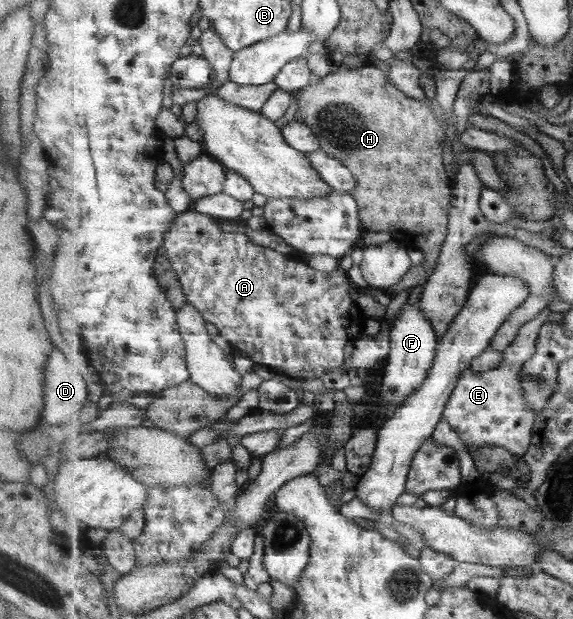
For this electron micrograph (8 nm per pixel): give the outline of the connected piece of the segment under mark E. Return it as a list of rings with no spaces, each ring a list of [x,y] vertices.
[[[547,307],[543,314],[527,321],[519,329],[515,341],[502,351],[503,361],[497,369],[476,372],[469,366],[461,374],[457,389],[446,405],[442,420],[452,427],[469,453],[482,445],[495,445],[504,447],[515,455],[524,456],[531,447],[537,415],[528,408],[524,400],[520,373],[523,364],[535,355],[539,330],[549,323],[549,317],[554,311]]]

